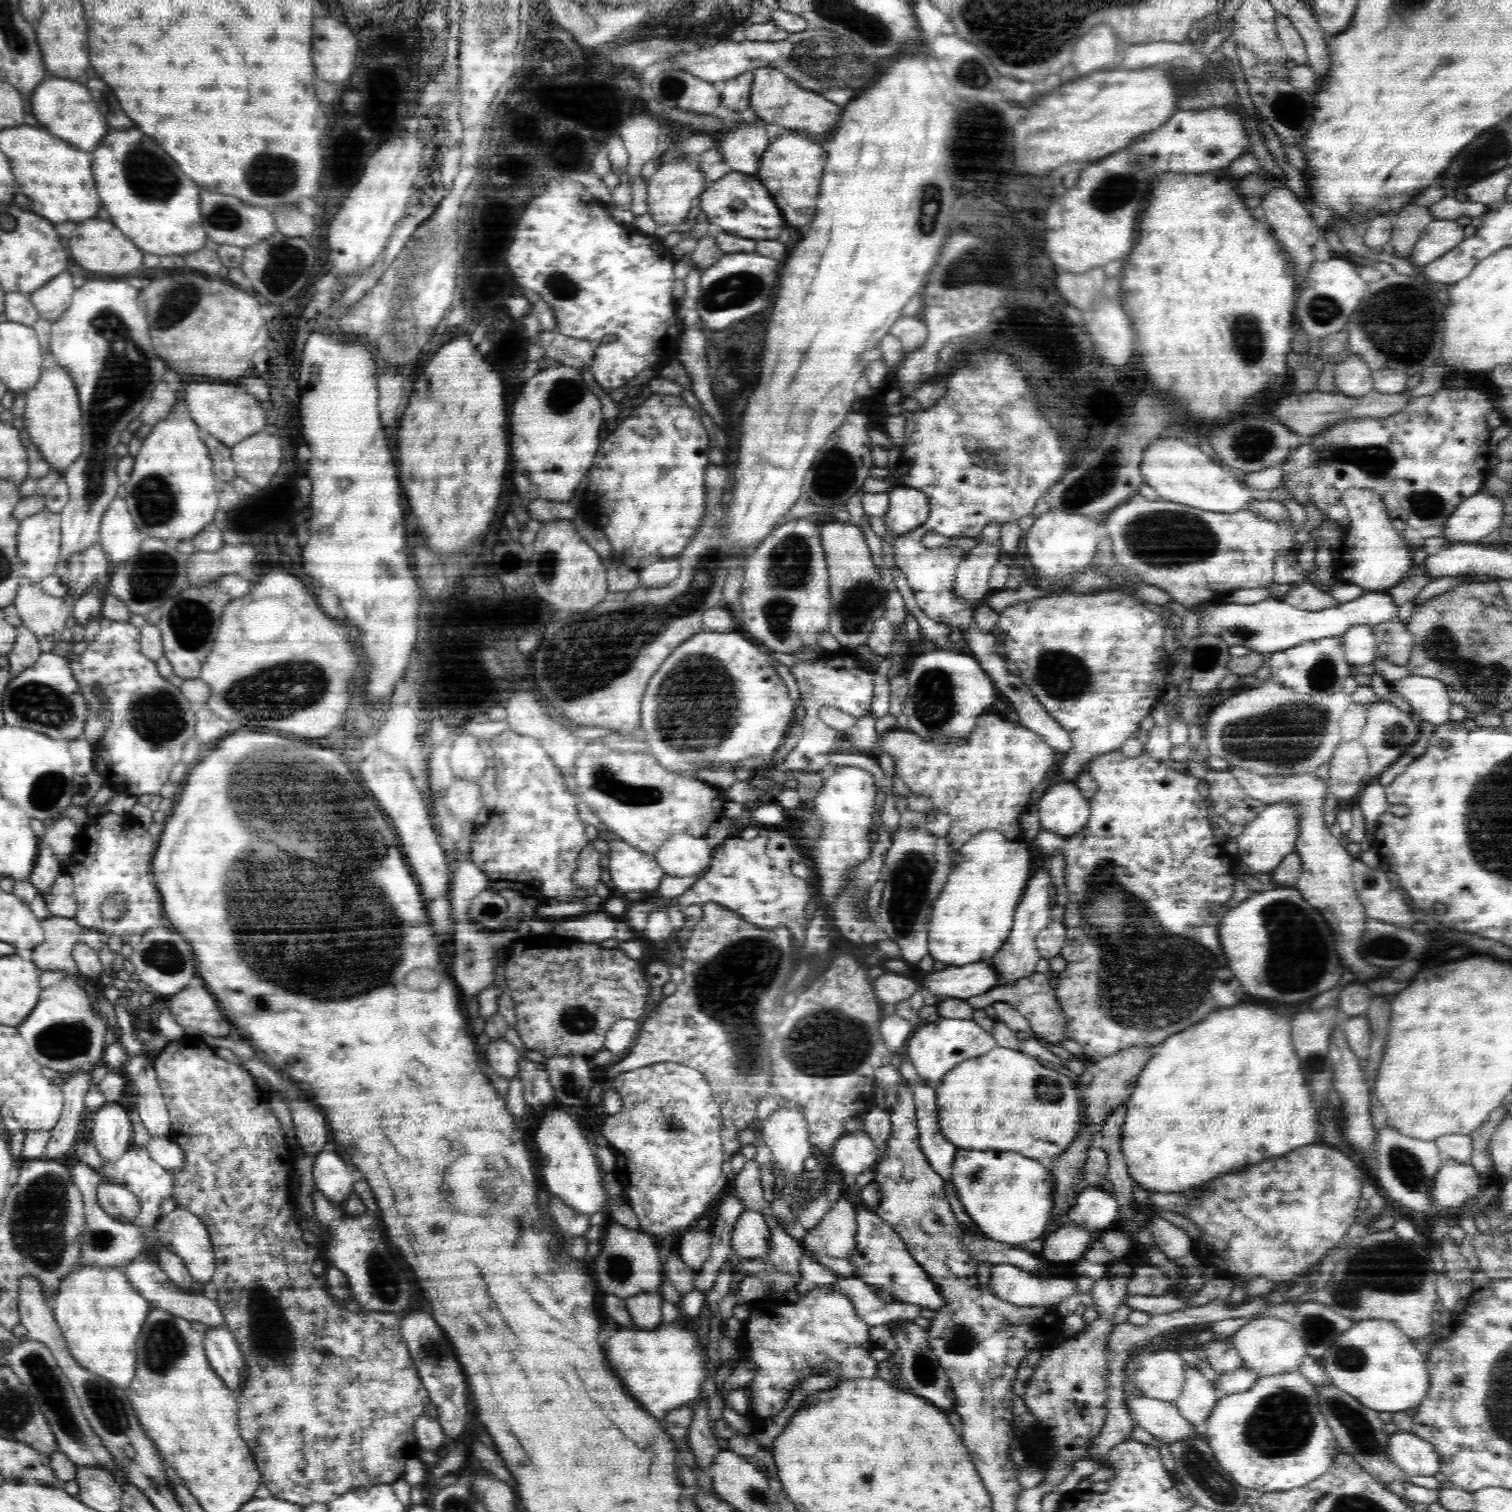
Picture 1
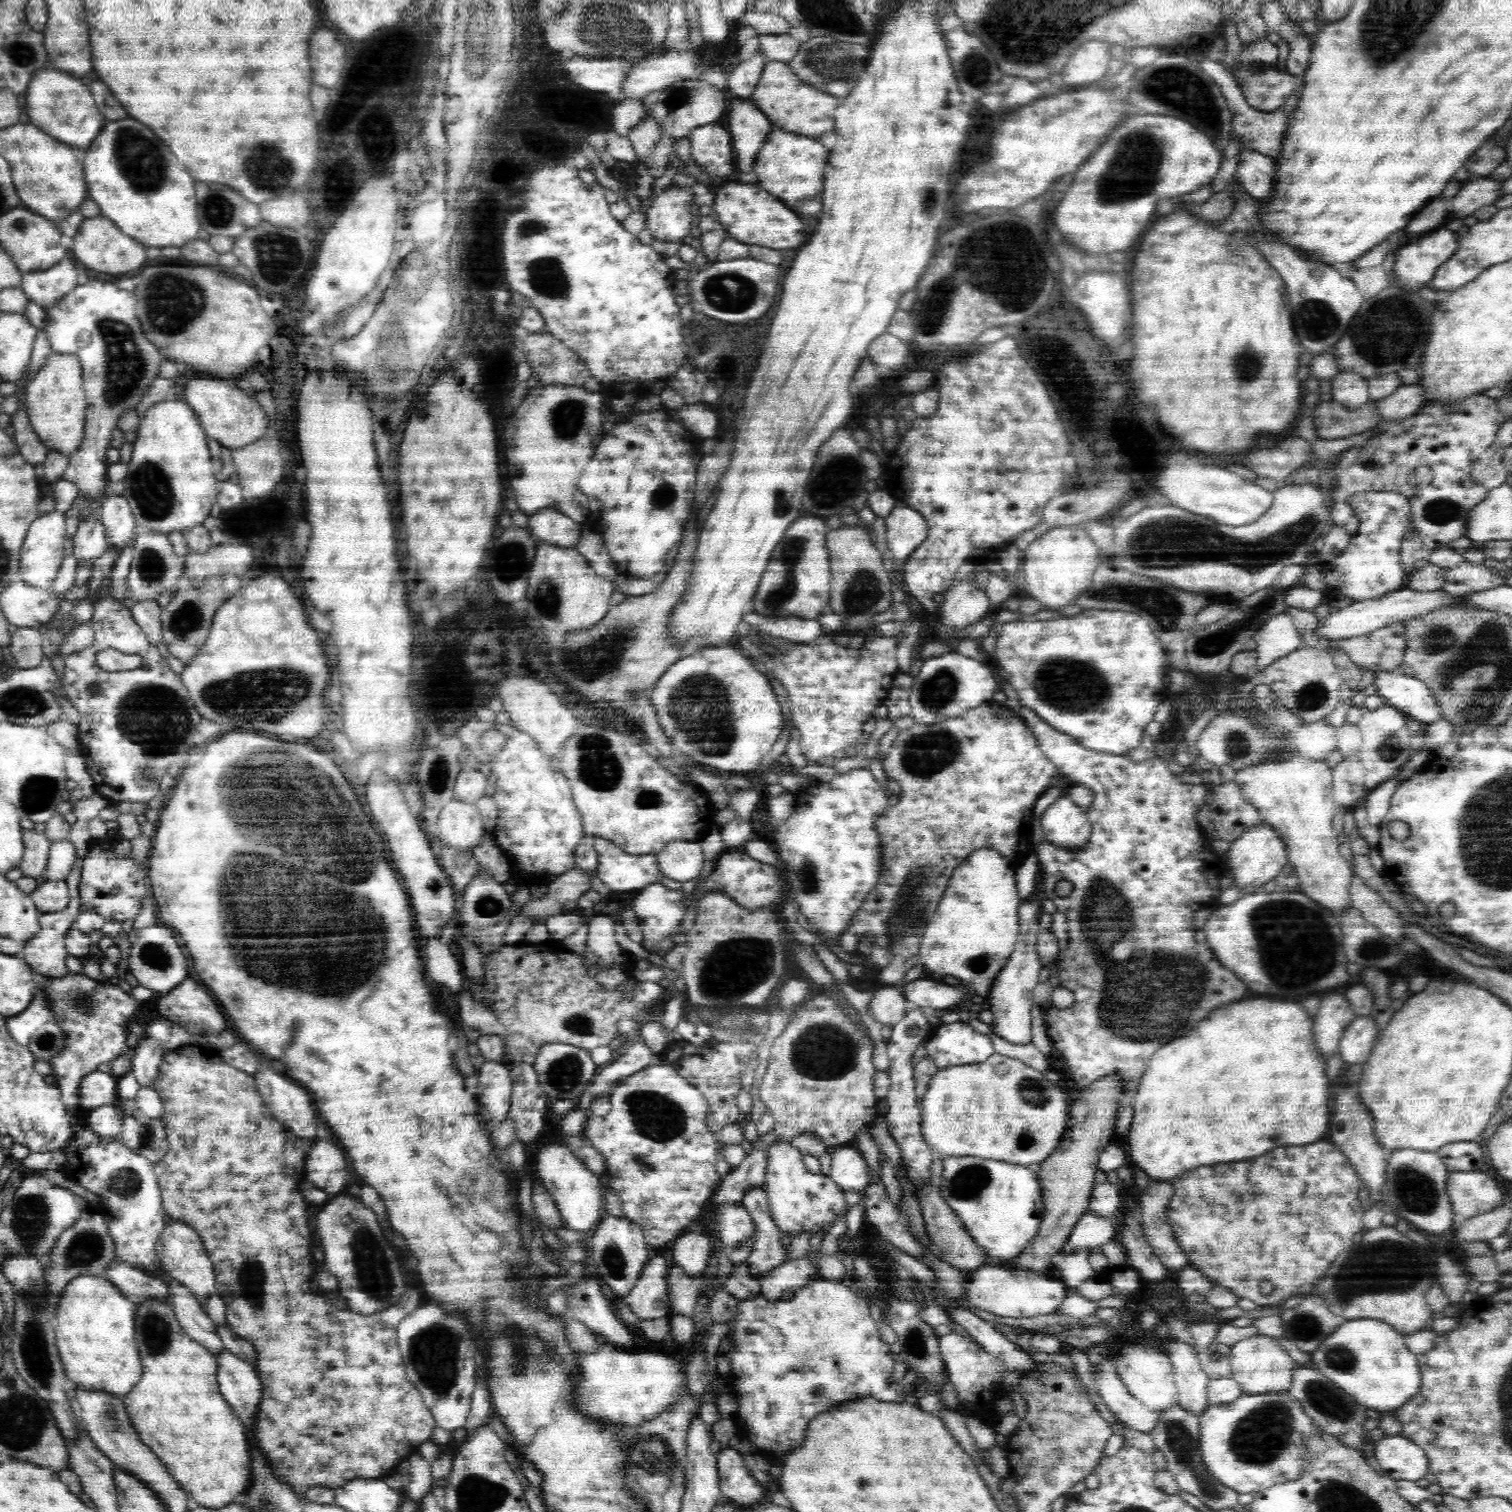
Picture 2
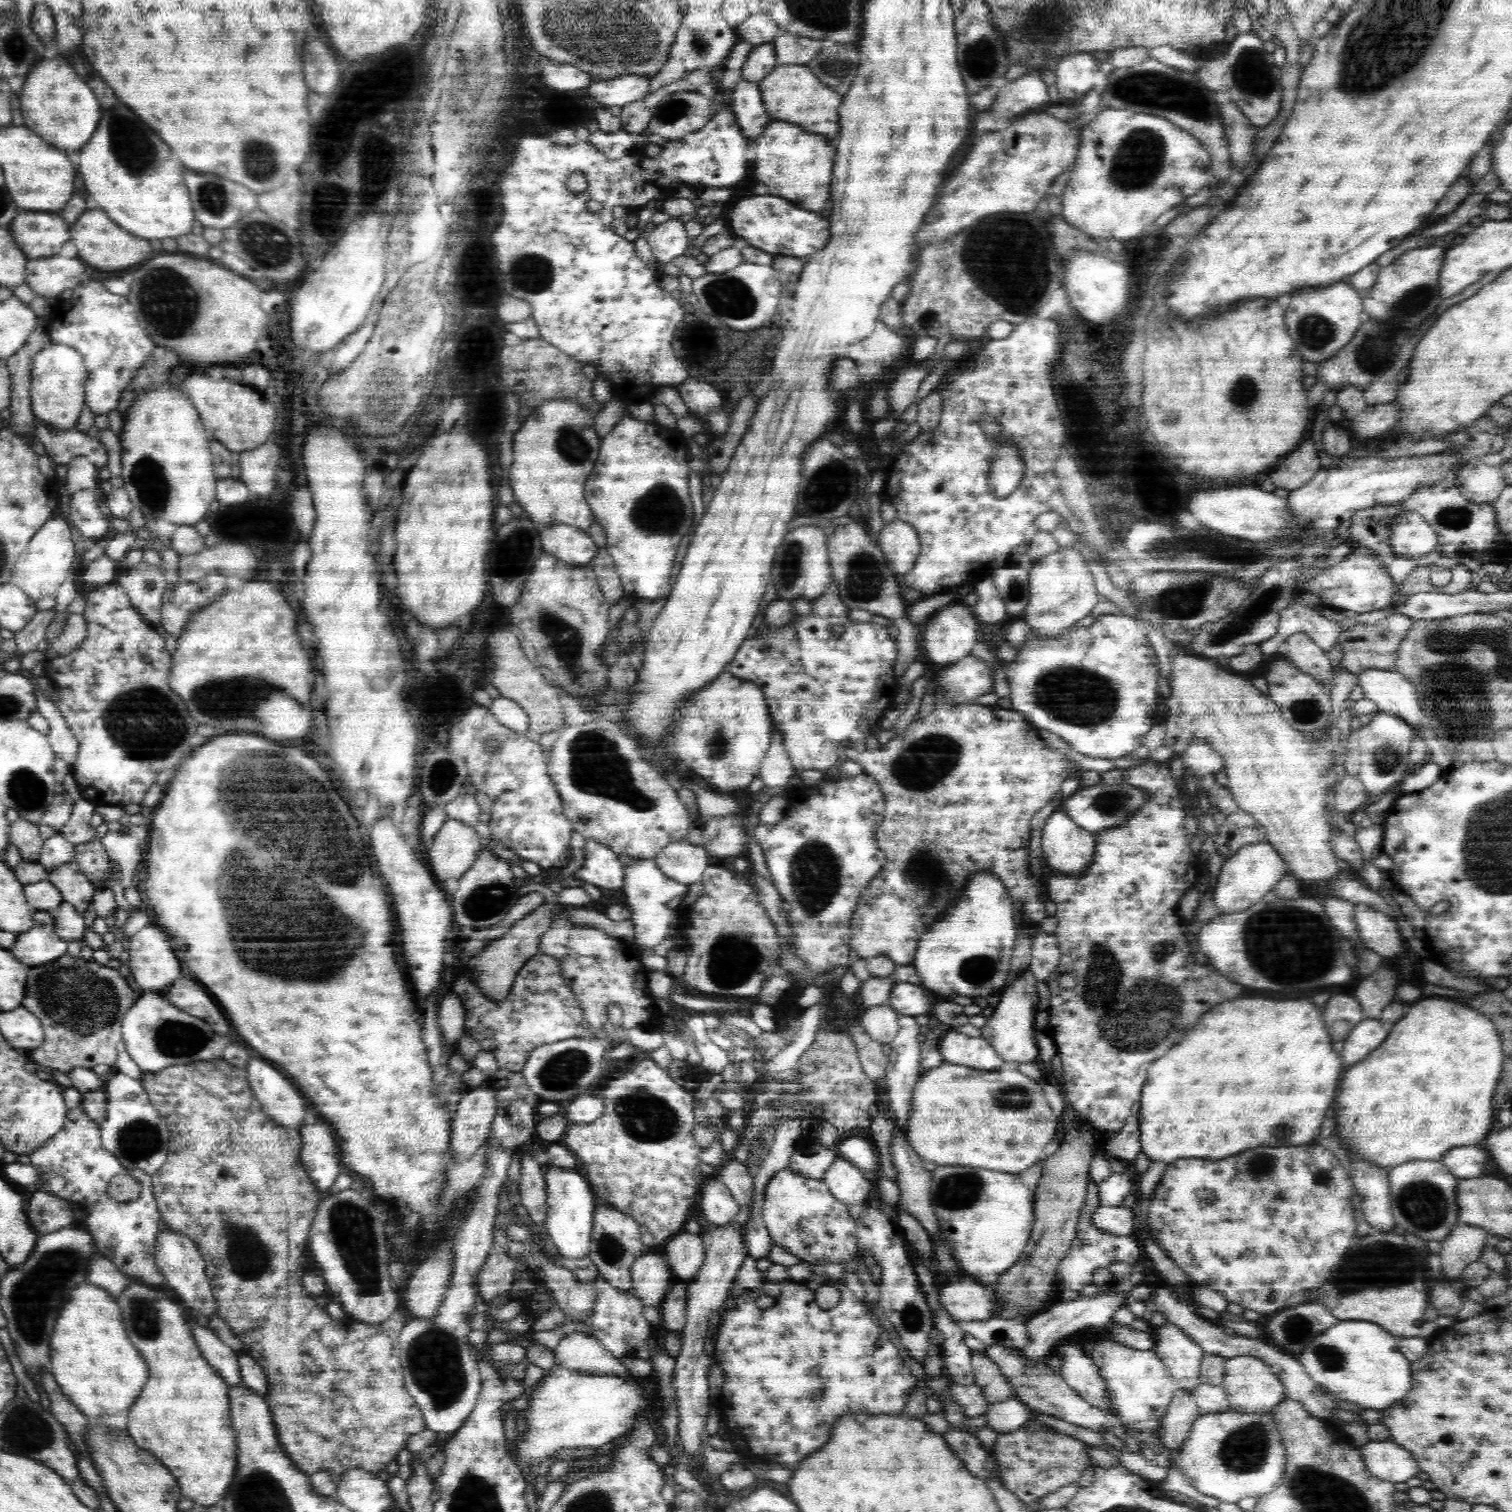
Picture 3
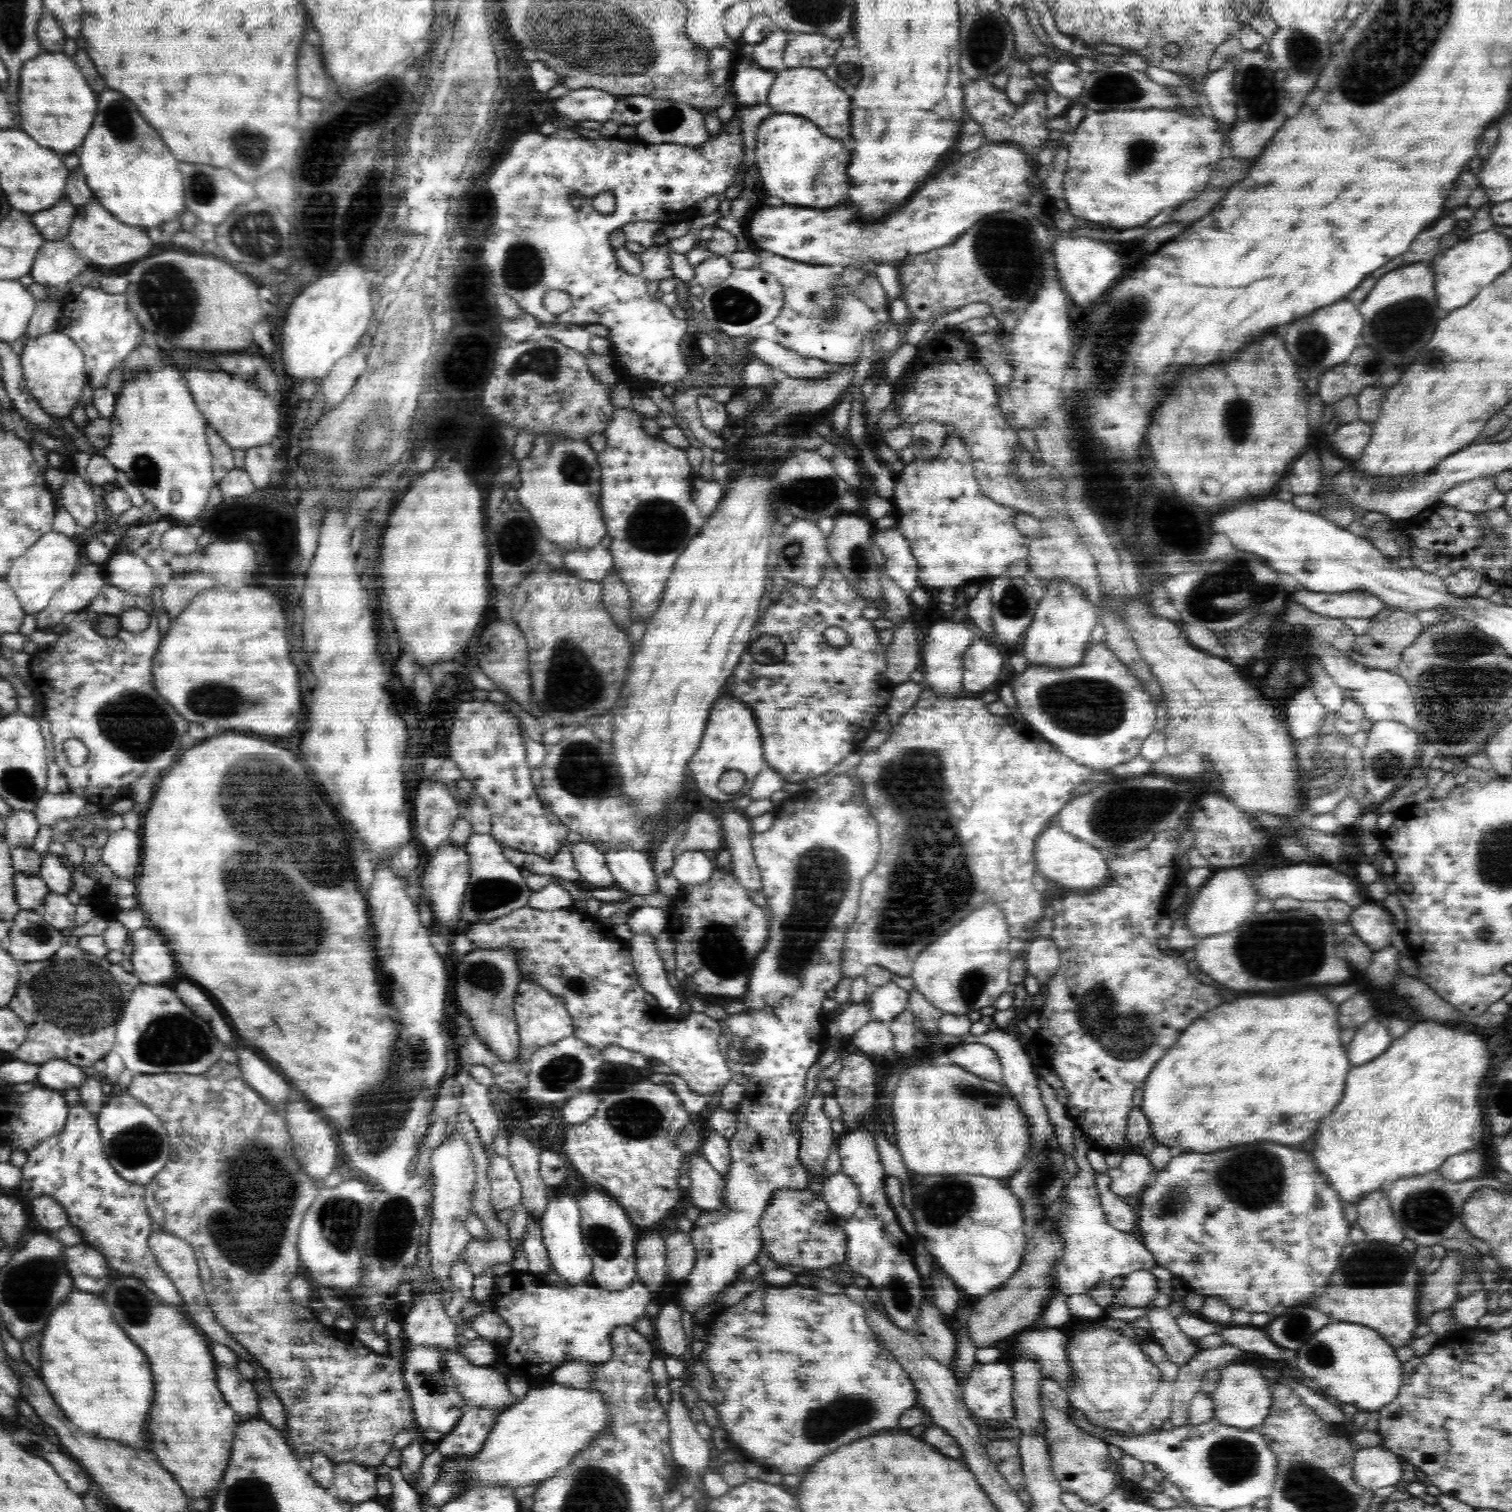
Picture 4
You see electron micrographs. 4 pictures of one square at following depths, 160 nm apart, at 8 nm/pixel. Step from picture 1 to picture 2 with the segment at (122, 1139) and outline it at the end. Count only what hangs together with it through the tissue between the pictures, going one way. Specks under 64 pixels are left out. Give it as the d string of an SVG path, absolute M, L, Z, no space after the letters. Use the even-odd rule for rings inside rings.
M102 1105L89 1110L86 1122L96 1135L107 1140L119 1140L122 1134L123 1117L115 1105Z

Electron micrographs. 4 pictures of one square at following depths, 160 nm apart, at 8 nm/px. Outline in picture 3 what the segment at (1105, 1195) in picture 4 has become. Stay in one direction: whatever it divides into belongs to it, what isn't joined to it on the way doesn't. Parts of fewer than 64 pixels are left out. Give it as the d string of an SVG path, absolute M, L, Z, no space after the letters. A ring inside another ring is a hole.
M1101 1204L1092 1212L1092 1225L1112 1235L1130 1236L1133 1235L1137 1223L1131 1209Z

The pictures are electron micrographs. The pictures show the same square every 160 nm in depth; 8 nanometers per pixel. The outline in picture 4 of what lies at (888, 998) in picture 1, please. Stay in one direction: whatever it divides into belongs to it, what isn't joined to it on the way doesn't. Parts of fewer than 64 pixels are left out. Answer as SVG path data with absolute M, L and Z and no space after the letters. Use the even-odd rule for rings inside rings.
M871 1021L851 1038L852 1044L858 1053L871 1057L889 1056L894 1048L891 1022Z

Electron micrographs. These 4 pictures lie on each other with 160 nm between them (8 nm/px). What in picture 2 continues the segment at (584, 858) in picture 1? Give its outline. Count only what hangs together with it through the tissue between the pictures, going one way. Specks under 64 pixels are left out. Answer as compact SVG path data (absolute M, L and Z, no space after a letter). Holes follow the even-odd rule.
M576 868L558 875L554 881L548 884L545 896L530 899L523 904L518 914L542 923L552 916L565 912L566 903L576 902L584 892L590 890L592 876L593 873L586 873L586 871Z

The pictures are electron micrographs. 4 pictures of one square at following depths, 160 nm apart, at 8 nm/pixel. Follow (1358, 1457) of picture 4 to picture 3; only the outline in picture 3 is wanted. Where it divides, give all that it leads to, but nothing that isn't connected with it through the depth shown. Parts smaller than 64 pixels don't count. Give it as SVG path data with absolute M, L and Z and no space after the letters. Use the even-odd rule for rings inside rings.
M1389 1439L1368 1441L1360 1449L1366 1471L1382 1481L1407 1482L1420 1472L1412 1453Z

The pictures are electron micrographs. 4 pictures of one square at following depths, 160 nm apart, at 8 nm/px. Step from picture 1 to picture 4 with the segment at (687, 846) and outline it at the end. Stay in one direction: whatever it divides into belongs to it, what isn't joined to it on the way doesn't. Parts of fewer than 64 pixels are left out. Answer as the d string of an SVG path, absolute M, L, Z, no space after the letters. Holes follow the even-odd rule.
M686 850L680 856L674 857L669 875L677 878L682 886L706 884L717 869L716 861L706 856L702 850Z

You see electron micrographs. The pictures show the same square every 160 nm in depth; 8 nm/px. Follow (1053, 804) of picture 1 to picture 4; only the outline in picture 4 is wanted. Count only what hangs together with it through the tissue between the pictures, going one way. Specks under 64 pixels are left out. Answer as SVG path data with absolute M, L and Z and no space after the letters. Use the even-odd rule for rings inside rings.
M1052 826L1042 832L1036 842L1037 872L1052 882L1068 888L1068 890L1094 890L1110 882L1107 857L1097 848L1086 844L1083 840L1062 832L1058 826Z

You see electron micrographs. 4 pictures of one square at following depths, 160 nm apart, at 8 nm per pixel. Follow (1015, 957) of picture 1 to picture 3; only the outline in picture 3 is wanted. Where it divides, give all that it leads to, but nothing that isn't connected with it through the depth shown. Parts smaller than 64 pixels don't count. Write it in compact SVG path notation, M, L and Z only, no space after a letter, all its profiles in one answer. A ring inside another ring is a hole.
M1028 970L1021 976L1003 987L1001 1000L994 1010L994 1014L981 1029L982 1037L995 1048L1000 1059L1012 1068L1018 1069L1020 1064L1035 1062L1039 1057L1038 1047L1034 1034L1035 1018L1037 1016L1036 1004L1033 996L1037 995L1035 984L1037 978Z

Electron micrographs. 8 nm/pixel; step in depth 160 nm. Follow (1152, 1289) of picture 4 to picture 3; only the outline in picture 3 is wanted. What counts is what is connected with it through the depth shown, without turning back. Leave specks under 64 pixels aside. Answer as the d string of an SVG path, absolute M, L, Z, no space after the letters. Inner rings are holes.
M1106 1291L1094 1297L1072 1298L1068 1302L1058 1301L1048 1310L1038 1312L1034 1317L1025 1321L1028 1327L1031 1341L1021 1348L1023 1356L1034 1364L1034 1362L1047 1362L1056 1344L1060 1343L1067 1335L1086 1327L1102 1327L1110 1323L1114 1314L1124 1306L1124 1300L1128 1296L1128 1291Z

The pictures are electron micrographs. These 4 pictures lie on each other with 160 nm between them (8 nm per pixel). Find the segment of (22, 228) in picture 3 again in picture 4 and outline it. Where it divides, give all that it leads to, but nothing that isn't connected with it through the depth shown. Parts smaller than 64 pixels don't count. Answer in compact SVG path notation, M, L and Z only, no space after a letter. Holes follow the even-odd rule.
M62 198L50 208L31 213L30 219L44 240L62 241L70 232L76 209L70 201Z

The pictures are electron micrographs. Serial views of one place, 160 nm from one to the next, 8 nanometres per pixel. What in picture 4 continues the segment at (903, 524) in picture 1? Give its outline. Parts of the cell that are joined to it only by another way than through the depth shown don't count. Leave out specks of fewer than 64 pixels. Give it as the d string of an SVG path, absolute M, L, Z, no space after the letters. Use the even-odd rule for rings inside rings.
M895 528L884 529L873 537L886 559L885 572L902 591L909 595L919 587L917 560L912 555L910 543Z

